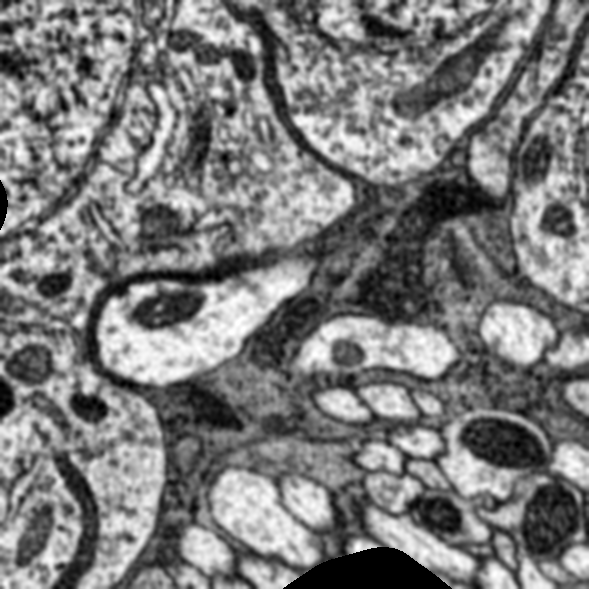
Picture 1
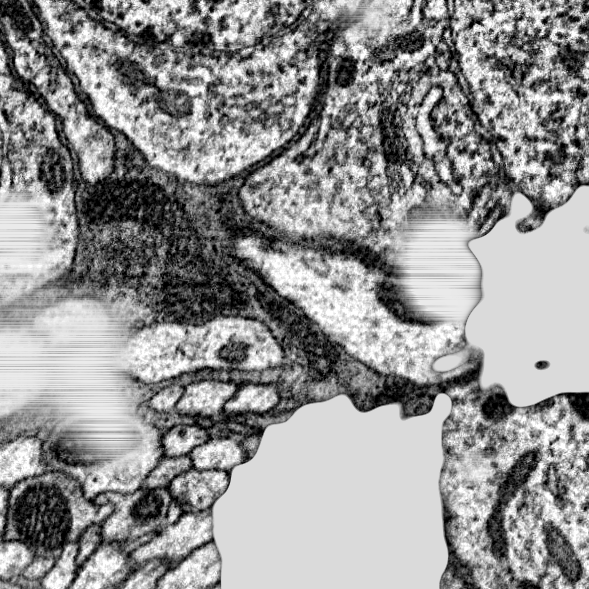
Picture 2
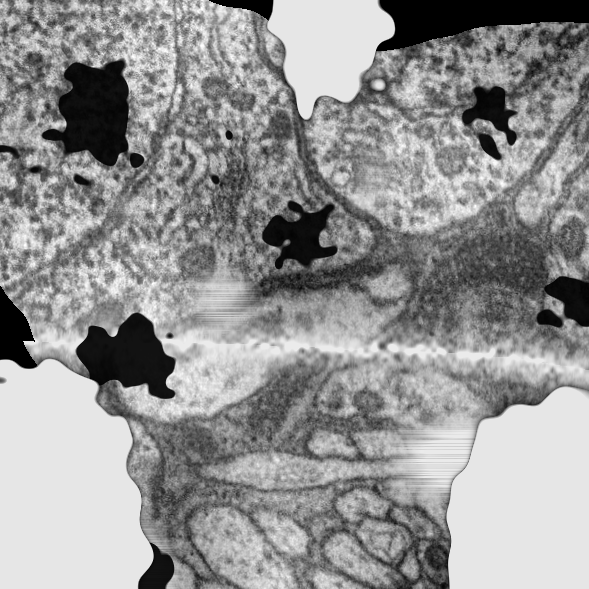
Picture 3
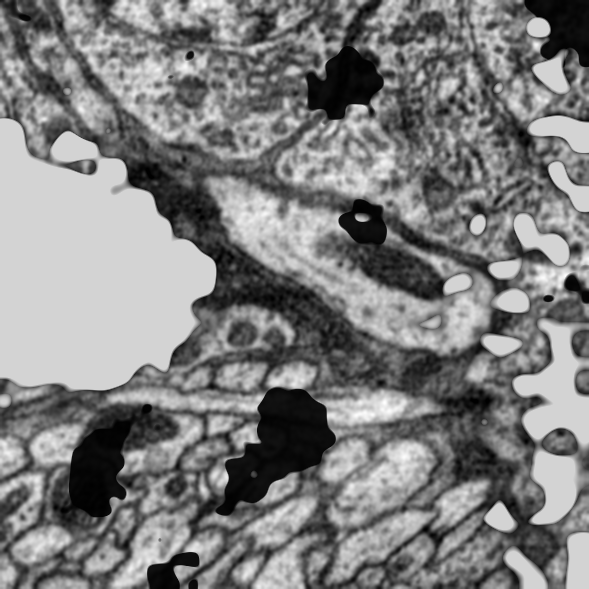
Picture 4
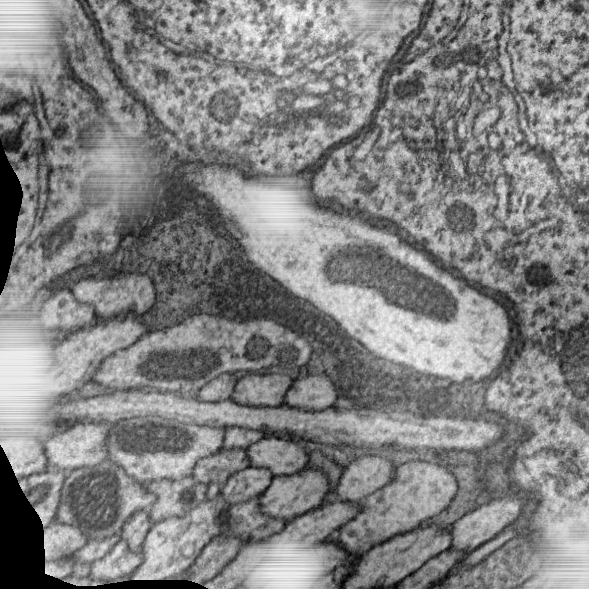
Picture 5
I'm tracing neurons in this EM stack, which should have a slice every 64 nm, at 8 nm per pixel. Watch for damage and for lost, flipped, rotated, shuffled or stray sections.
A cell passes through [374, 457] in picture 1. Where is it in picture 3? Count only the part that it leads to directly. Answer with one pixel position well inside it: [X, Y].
[352, 505]

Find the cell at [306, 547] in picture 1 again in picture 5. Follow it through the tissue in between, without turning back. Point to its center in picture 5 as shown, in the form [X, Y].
[421, 491]

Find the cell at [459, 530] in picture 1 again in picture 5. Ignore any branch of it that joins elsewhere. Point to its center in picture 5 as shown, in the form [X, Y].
[176, 498]

